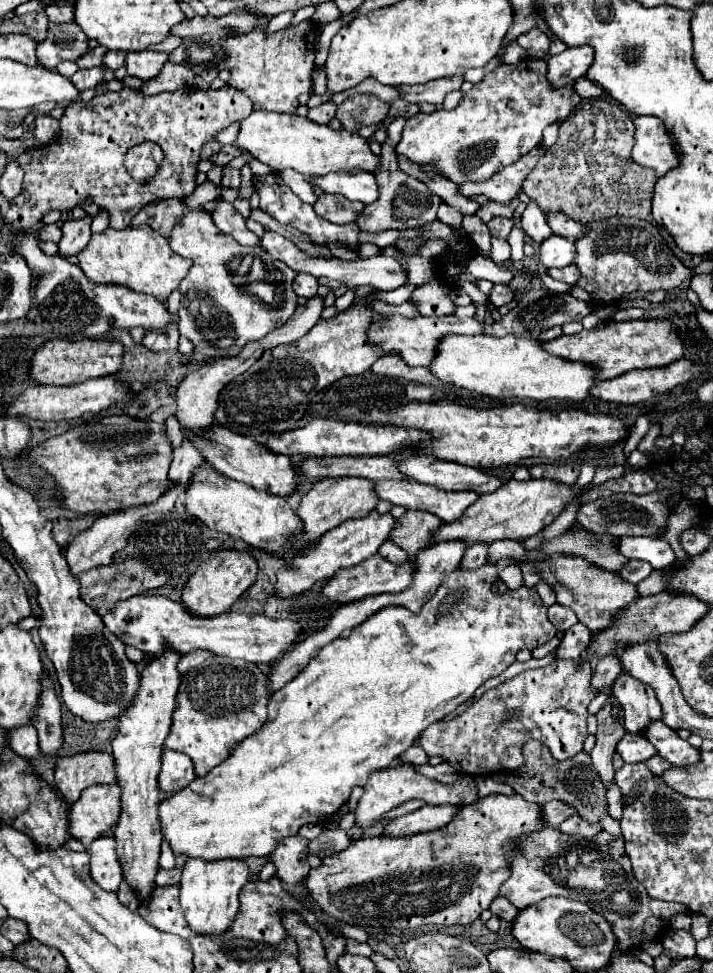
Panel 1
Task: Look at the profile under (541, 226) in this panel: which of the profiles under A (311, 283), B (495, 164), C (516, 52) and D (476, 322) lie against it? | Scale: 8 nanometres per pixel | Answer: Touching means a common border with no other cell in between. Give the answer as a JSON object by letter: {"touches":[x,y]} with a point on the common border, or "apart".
{"A":"apart","B":"apart","C":"apart","D":"apart"}

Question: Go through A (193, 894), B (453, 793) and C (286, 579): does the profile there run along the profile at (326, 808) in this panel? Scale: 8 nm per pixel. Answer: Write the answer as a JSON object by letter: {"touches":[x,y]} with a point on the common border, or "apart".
{"A":{"touches":[215,861]},"B":{"touches":[378,768]},"C":"apart"}

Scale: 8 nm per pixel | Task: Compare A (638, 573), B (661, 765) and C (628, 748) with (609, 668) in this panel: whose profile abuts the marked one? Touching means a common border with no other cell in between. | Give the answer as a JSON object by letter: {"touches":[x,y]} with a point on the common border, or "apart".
{"A":"apart","B":"apart","C":"apart"}

